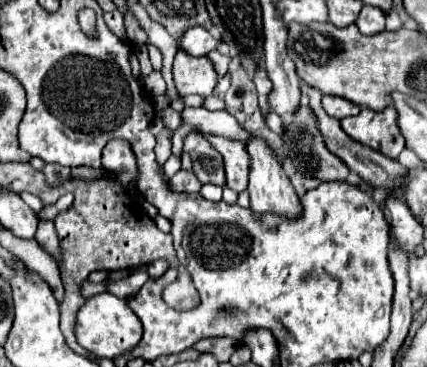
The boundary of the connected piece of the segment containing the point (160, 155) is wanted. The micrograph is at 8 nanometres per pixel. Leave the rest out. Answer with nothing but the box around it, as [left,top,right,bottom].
[156,129,172,165]

